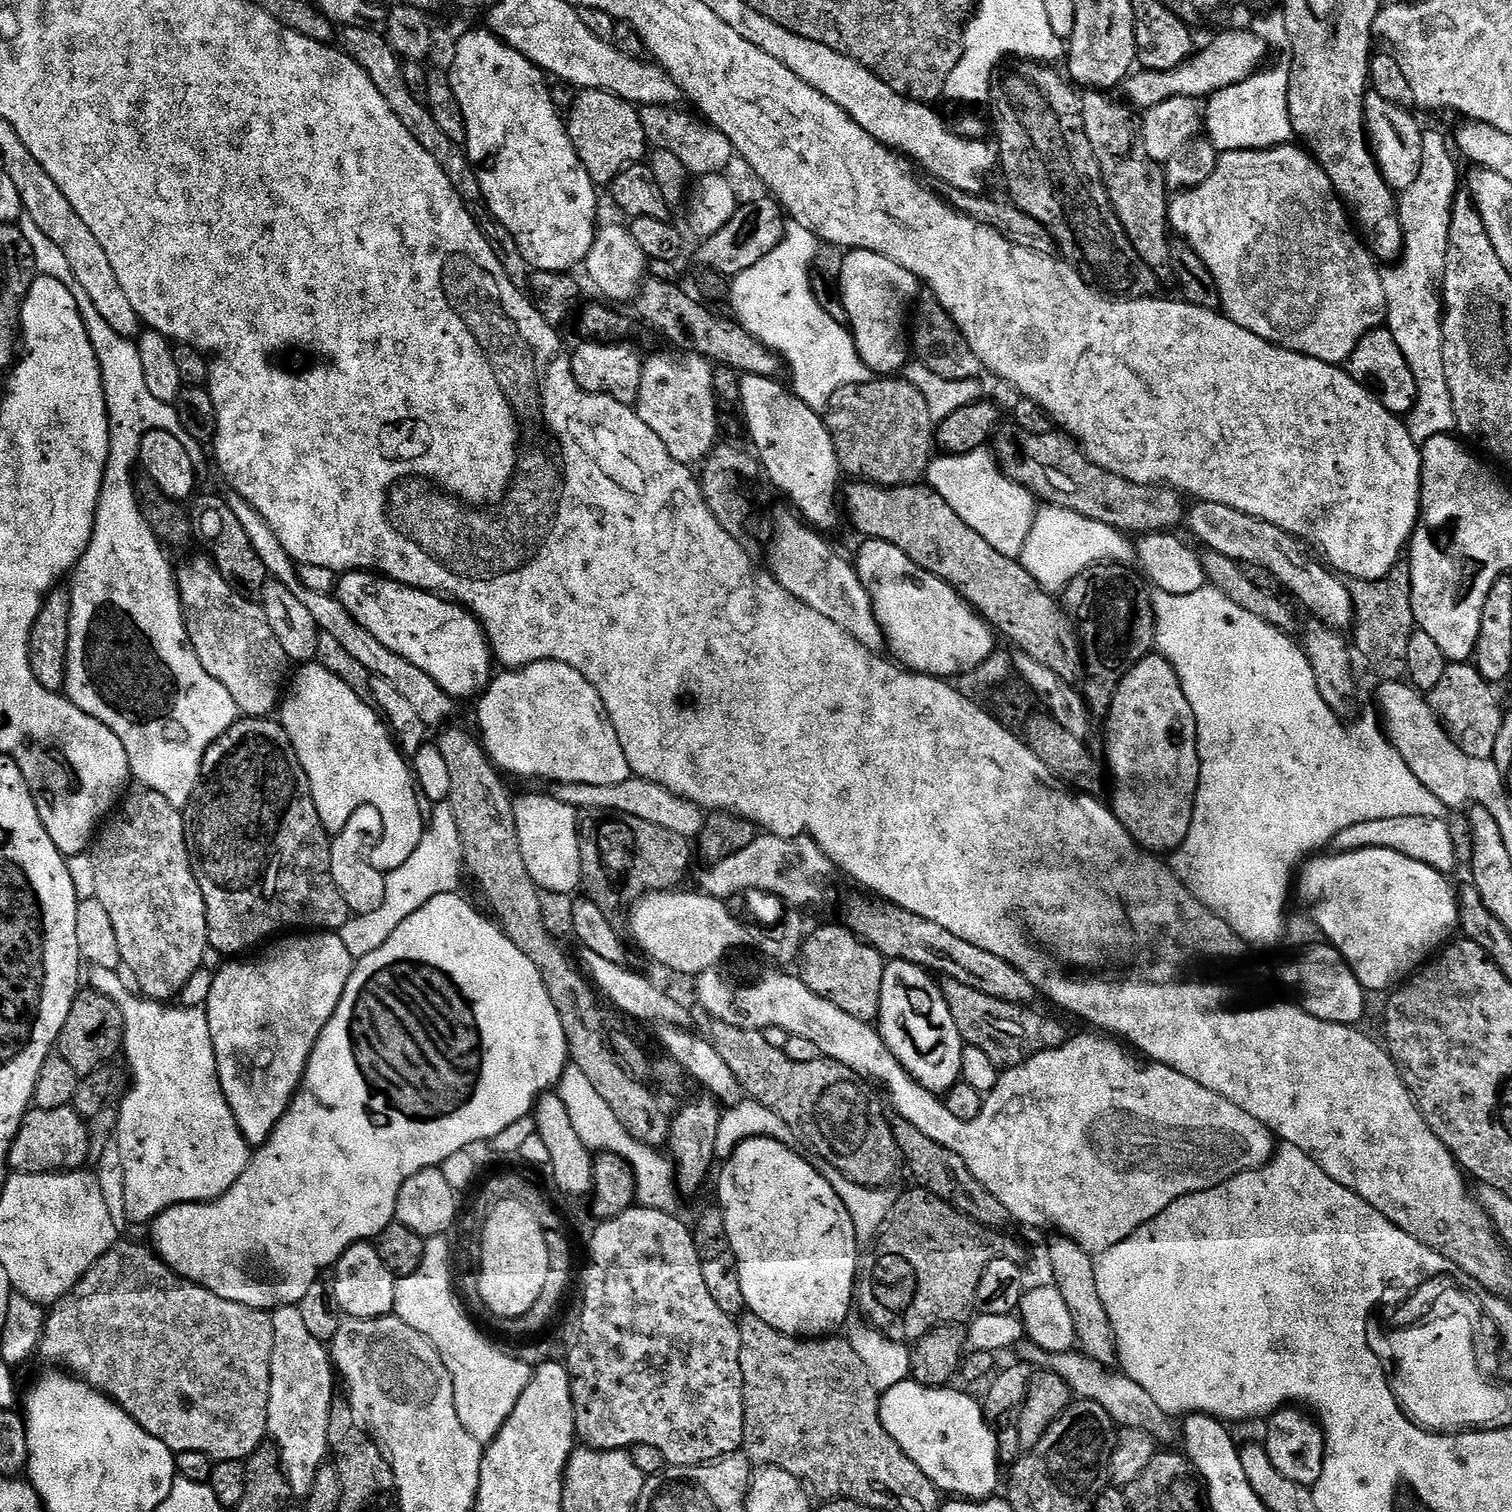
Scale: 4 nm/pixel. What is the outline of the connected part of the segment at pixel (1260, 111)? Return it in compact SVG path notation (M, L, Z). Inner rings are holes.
M1266 68L1257 73L1253 73L1250 78L1244 79L1240 83L1235 83L1234 86L1226 87L1226 89L1224 90L1216 91L1214 95L1207 97L1204 106L1204 126L1206 129L1207 137L1209 138L1209 140L1212 141L1215 149L1218 152L1226 153L1226 152L1238 152L1242 149L1254 149L1256 151L1267 151L1269 148L1279 147L1280 138L1284 136L1284 134L1282 134L1282 126L1284 126L1284 124L1280 124L1280 120L1278 120L1278 116L1282 116L1282 112L1278 112L1278 110L1276 110L1276 102L1282 102L1282 100L1276 100L1276 96L1278 96L1278 94L1282 96L1282 92L1288 92L1288 90L1280 90L1280 92L1278 92L1278 84L1276 84L1276 76L1274 76L1274 73L1272 73L1270 68Z

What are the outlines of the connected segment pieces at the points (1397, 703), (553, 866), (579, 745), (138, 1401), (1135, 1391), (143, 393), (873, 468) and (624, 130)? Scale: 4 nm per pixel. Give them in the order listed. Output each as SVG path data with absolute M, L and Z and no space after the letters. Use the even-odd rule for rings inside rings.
M1390 680L1379 686L1381 687L1380 708L1384 711L1382 724L1389 740L1402 753L1405 762L1409 764L1417 777L1437 796L1441 805L1447 807L1452 802L1464 800L1464 796L1476 796L1476 792L1472 792L1472 776L1476 776L1476 788L1484 788L1484 792L1496 792L1496 772L1492 772L1492 768L1488 768L1488 764L1476 764L1478 758L1464 760L1464 749L1447 732L1442 734L1440 729L1436 728L1436 721L1432 720L1434 712L1428 712L1432 705L1419 688L1400 680Z
M548 794L548 796L519 796L514 800L514 807L516 809L516 833L520 839L520 849L522 856L526 858L526 868L530 870L530 876L534 878L534 882L545 893L548 892L572 892L580 884L580 872L582 876L582 869L584 868L584 858L580 855L580 846L582 843L582 824L581 821L576 821L578 817L577 809L566 806L566 802L558 802L555 795Z
M558 660L534 662L525 668L501 673L484 689L476 708L480 728L484 731L482 743L497 769L524 780L552 780L553 785L618 786L618 782L632 779L632 767L604 698L584 673Z
M117 1242L86 1275L72 1287L62 1299L56 1301L47 1313L52 1320L52 1332L48 1332L48 1348L38 1348L49 1365L63 1366L69 1373L79 1374L93 1388L111 1396L121 1408L130 1413L151 1436L156 1436L163 1444L168 1445L173 1453L196 1451L209 1456L216 1462L247 1461L265 1443L268 1431L268 1398L272 1384L272 1350L275 1346L275 1330L272 1328L272 1316L267 1311L251 1308L245 1304L222 1298L216 1292L180 1276L170 1265L165 1264L147 1243L124 1244Z
M1031 1342L1025 1343L1023 1348L1025 1356L1023 1359L1029 1365L1061 1376L1079 1399L1091 1401L1105 1408L1117 1425L1146 1430L1153 1434L1161 1434L1160 1432L1167 1430L1168 1423L1170 1423L1168 1413L1162 1410L1162 1406L1158 1406L1158 1402L1154 1402L1154 1398L1150 1398L1150 1394L1146 1394L1146 1390L1142 1390L1142 1386L1138 1386L1138 1382L1125 1376L1123 1371L1113 1370L1111 1367L1099 1364L1098 1361L1085 1356L1080 1350L1047 1352Z
M116 331L110 336L93 336L92 345L103 370L109 423L115 429L134 428L139 434L160 431L181 435L183 430L191 441L199 441L197 431L183 428L179 409L173 404L162 401L154 395L152 385L142 364L139 345L129 337L119 335Z
M873 378L838 390L838 394L834 394L832 399L830 411L832 413L827 413L826 423L836 440L841 465L856 475L853 477L863 478L869 484L883 484L885 488L920 484L925 479L928 466L934 459L932 450L937 447L938 420L934 415L933 405L924 396L921 388L911 384L907 378Z
M581 91L566 123L576 153L580 155L580 161L586 166L593 184L597 186L614 185L627 168L645 159L644 151L650 148L648 131L644 128L637 105L629 104L620 96L609 92Z

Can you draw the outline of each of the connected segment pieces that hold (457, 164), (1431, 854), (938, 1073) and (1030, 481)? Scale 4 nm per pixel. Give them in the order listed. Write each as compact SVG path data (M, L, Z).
M375 27L367 28L349 28L343 33L344 44L343 51L349 56L354 57L357 62L364 67L366 74L370 74L370 78L374 82L374 86L378 86L378 90L388 100L389 106L400 115L404 125L409 128L413 136L415 136L423 148L444 167L445 174L450 177L456 189L460 191L460 195L465 201L480 200L482 193L480 190L480 179L476 176L476 169L472 167L465 149L459 144L455 144L450 138L442 132L438 126L438 122L432 116L432 109L423 99L412 96L412 92L408 89L408 80L404 77L405 65L402 63L400 56L392 49L387 39L383 35L380 36L374 30Z
M1430 817L1375 819L1357 823L1347 830L1342 830L1342 834L1332 839L1330 848L1332 852L1353 852L1363 848L1390 848L1415 860L1426 862L1439 869L1440 872L1448 874L1456 864L1456 844L1452 841L1452 832L1447 826L1449 827L1443 819Z
M896 962L889 963L884 970L884 985L880 995L880 1015L878 1017L878 1031L880 1036L893 1054L902 1062L903 1066L915 1079L919 1080L923 1087L935 1094L947 1094L955 1087L961 1079L961 1068L964 1060L964 1049L966 1041L960 1037L960 1024L948 1005L944 996L937 997L934 993L928 992L913 999L900 996L900 968Z
M1004 426L995 437L994 452L1008 476L1031 489L1037 497L1046 499L1044 501L1049 505L1069 508L1086 518L1117 528L1119 532L1171 533L1184 520L1185 497L1177 489L1159 484L1139 484L1098 466L1063 431L1036 434L1017 426Z

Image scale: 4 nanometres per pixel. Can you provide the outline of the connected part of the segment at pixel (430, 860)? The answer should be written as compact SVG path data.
M449 798L433 805L429 826L418 847L400 866L385 875L387 882L386 902L378 910L363 912L351 917L339 929L338 935L346 942L353 956L361 957L373 953L389 940L402 922L421 909L438 894L456 892L462 882L462 870L466 868L464 840L461 838L461 822L455 800Z

